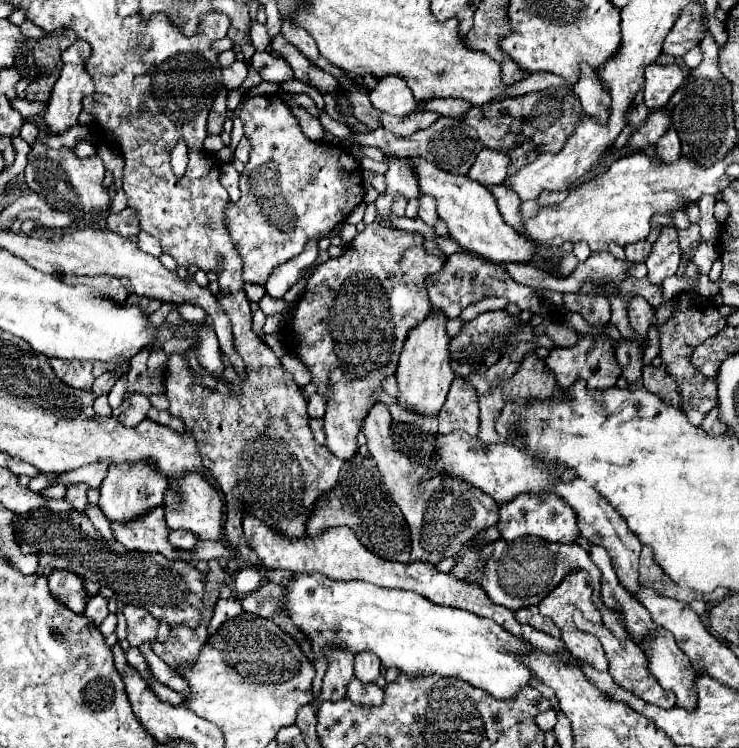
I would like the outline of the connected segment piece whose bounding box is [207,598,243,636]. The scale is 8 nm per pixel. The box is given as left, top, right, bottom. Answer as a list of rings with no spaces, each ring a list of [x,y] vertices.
[[[229,598],[229,600],[219,600],[217,604],[215,604],[215,614],[213,614],[213,618],[211,618],[211,622],[209,622],[209,636],[213,636],[215,634],[215,630],[219,630],[219,626],[221,624],[225,624],[229,618],[233,618],[233,616],[239,616],[243,610],[241,610],[241,602],[239,600],[235,600],[235,598]]]

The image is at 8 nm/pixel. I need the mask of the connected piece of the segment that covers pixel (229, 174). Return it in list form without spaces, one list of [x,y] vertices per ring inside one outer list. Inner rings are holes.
[[[223,164],[223,168],[221,168],[221,184],[229,192],[229,198],[235,202],[239,198],[239,172],[233,168],[233,164]]]

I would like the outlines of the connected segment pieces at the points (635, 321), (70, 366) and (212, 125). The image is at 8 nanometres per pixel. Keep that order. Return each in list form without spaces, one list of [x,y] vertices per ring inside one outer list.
[[[633,296],[629,300],[629,308],[627,308],[627,316],[631,322],[631,328],[641,334],[643,338],[647,338],[647,330],[653,324],[655,316],[653,316],[653,306],[647,304],[641,296]]]
[[[51,358],[49,364],[53,366],[53,372],[57,374],[57,378],[65,384],[69,384],[71,388],[81,388],[81,390],[89,390],[93,384],[93,374],[91,362],[81,362],[81,360],[59,360],[59,358]]]
[[[211,110],[211,114],[209,114],[209,124],[207,124],[207,130],[209,130],[211,134],[219,134],[219,132],[221,132],[221,126],[223,126],[223,122],[225,122],[225,118],[227,118],[227,114],[225,114],[225,112]]]

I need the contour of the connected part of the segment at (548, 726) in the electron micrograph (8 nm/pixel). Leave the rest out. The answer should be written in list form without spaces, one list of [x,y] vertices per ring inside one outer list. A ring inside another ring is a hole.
[[[547,710],[547,712],[539,714],[539,716],[537,716],[537,724],[539,724],[539,728],[541,728],[543,732],[553,730],[553,726],[557,724],[557,714],[555,714],[555,710]]]

